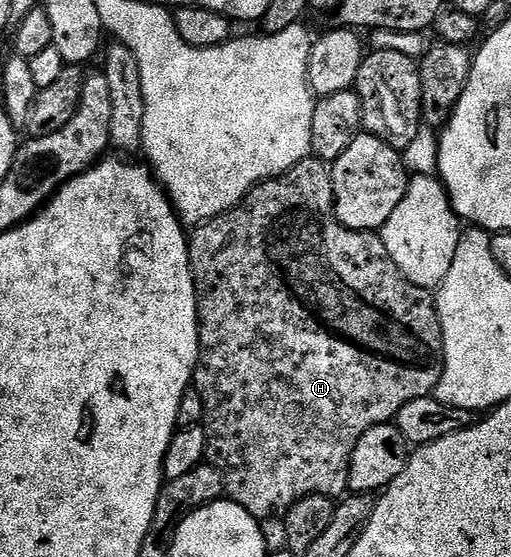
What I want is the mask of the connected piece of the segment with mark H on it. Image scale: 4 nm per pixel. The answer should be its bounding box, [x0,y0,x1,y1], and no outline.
[188,155,444,521]

